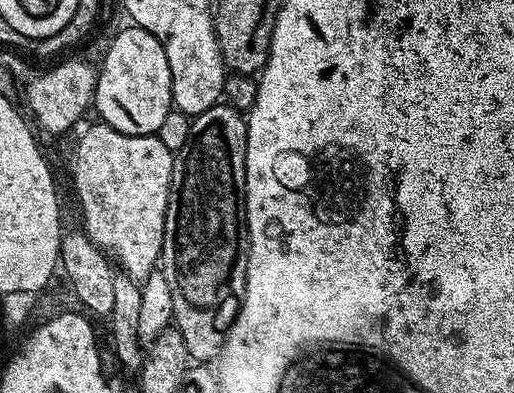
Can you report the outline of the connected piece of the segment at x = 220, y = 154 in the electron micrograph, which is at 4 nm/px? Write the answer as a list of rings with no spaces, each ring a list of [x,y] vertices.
[[[219,101],[204,113],[193,116],[188,141],[184,141],[184,149],[176,152],[174,168],[172,169],[172,181],[168,193],[168,209],[164,221],[164,241],[162,242],[162,258],[160,270],[164,281],[168,281],[168,289],[172,289],[172,313],[174,314],[173,326],[181,332],[191,360],[211,361],[221,356],[223,347],[226,346],[226,338],[234,322],[238,320],[242,310],[242,298],[246,295],[246,266],[248,265],[248,249],[250,238],[246,232],[246,121],[247,116],[231,107],[225,101]]]

